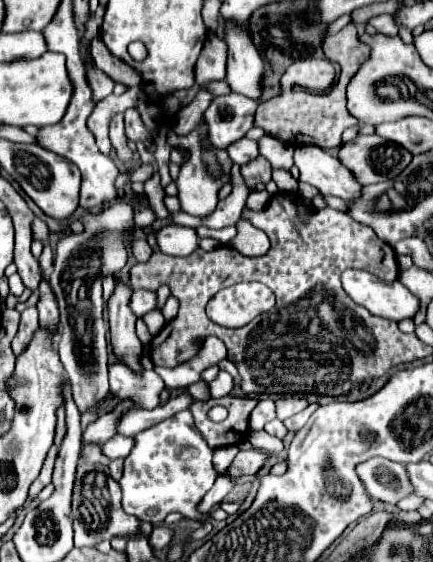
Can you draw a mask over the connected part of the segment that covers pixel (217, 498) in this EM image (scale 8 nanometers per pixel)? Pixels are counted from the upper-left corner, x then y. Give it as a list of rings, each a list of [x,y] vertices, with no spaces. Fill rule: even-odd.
[[[217,478],[215,484],[213,484],[213,488],[203,496],[203,502],[199,502],[199,512],[201,514],[211,512],[229,494],[229,490],[231,490],[231,480]]]

